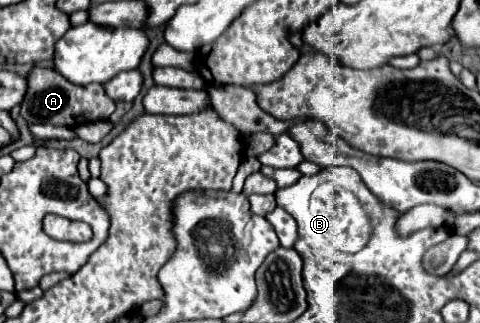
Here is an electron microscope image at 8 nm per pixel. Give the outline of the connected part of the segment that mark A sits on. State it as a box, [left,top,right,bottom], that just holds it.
[20,68,116,128]

